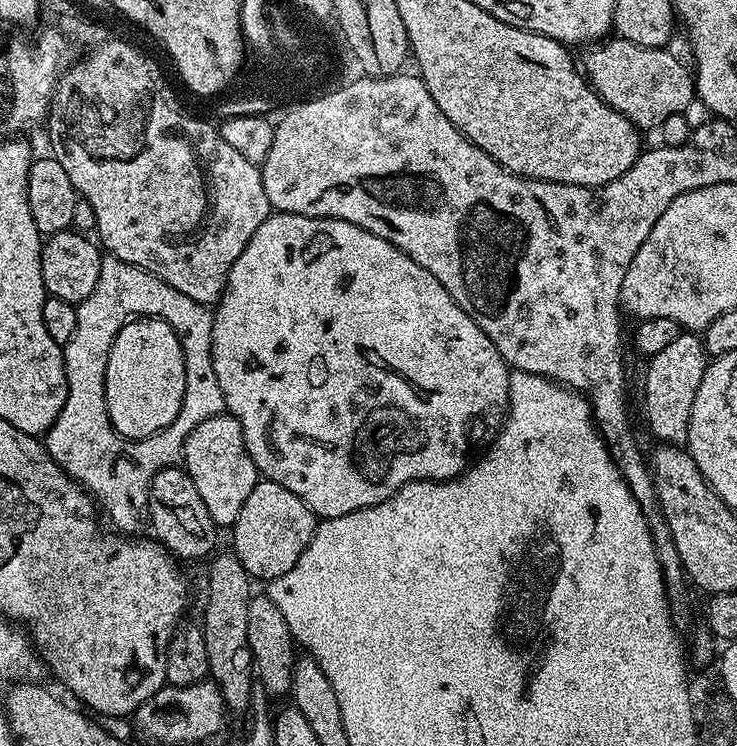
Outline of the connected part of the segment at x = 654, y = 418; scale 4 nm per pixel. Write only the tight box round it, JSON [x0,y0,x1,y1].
[644,330,710,445]

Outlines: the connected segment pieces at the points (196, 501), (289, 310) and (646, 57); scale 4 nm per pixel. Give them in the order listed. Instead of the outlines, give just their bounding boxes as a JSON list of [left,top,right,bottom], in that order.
[[147,466,218,561],[212,211,510,520],[582,38,694,130]]

